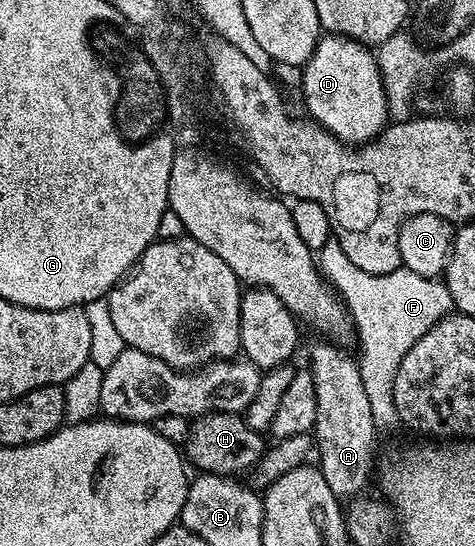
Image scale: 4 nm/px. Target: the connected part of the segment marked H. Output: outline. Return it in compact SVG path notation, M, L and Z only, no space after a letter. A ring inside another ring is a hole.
M203 414L193 419L190 434L184 447L185 457L195 471L223 476L238 476L238 473L253 470L254 465L262 459L268 449L259 431L250 429L242 414Z

